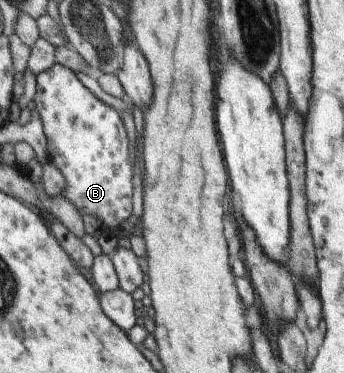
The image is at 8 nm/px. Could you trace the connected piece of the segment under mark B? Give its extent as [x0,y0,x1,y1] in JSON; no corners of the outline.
[31,63,133,237]

